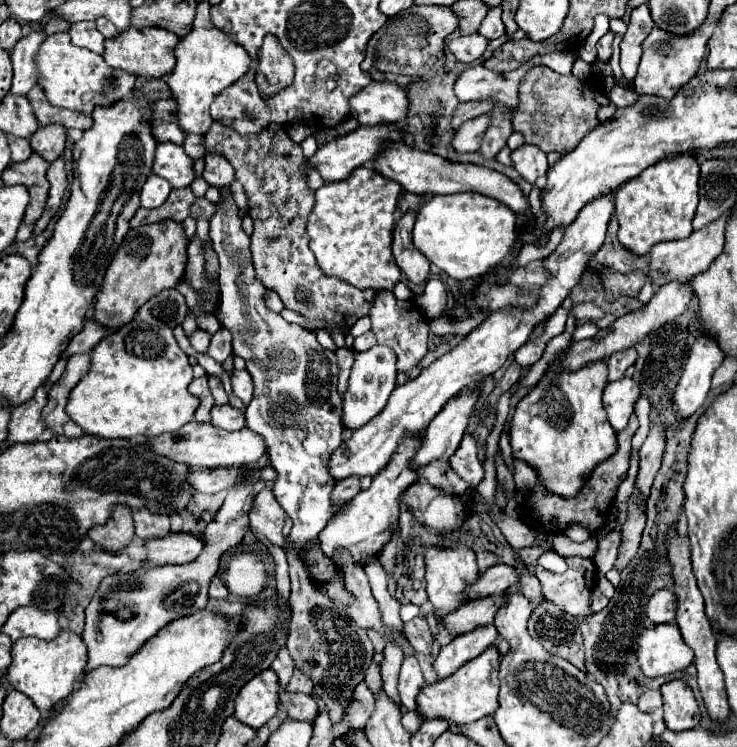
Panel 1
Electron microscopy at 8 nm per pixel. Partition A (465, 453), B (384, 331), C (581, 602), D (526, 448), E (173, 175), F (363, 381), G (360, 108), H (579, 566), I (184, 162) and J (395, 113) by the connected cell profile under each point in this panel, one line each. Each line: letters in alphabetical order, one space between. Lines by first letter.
A
B
C H
D
E I
F
G J

